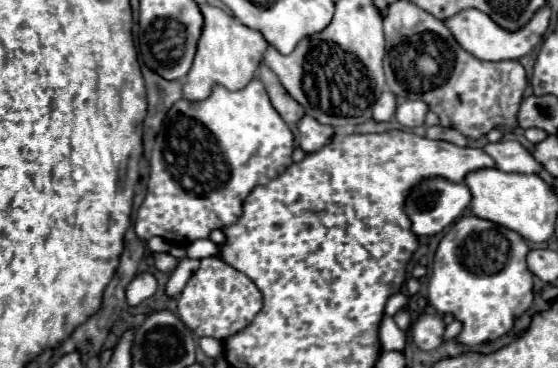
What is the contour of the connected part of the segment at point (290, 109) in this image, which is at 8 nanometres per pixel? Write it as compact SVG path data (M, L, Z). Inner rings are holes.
M261 63L257 77L265 85L265 89L269 93L269 99L271 99L273 107L277 109L277 113L283 117L283 121L295 125L305 113L303 107L281 87L281 81L277 79L277 75L273 75L273 71L269 71L269 67L265 67L265 63Z

